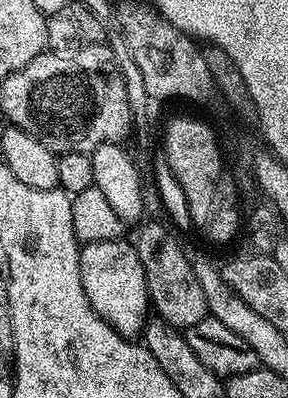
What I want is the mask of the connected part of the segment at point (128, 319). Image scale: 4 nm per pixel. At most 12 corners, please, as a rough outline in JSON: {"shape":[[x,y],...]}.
{"shape":[[121,237],[80,248],[82,289],[120,335],[149,318],[142,261]]}

